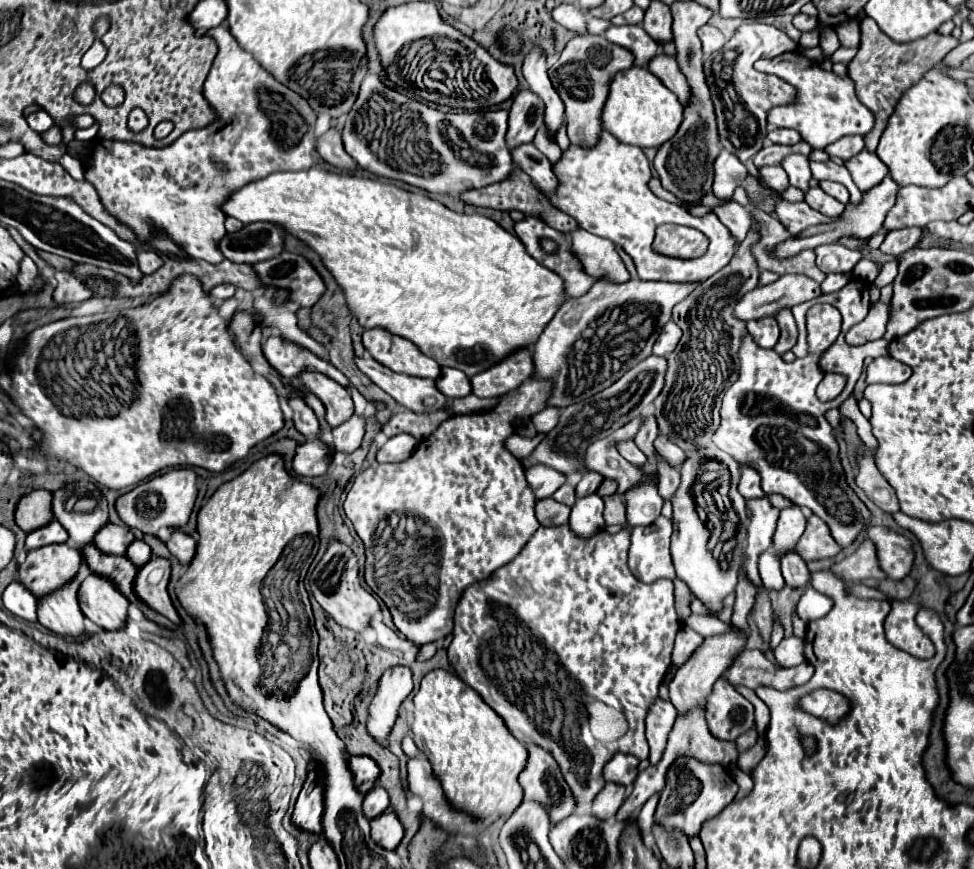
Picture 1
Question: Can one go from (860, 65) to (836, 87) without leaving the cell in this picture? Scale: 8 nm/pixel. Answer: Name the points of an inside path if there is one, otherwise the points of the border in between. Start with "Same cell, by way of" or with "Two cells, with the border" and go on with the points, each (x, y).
Two cells, with the border (848, 74), (855, 83), (859, 102), (863, 103), (863, 106), (866, 106), (875, 115), (874, 126), (864, 137)

